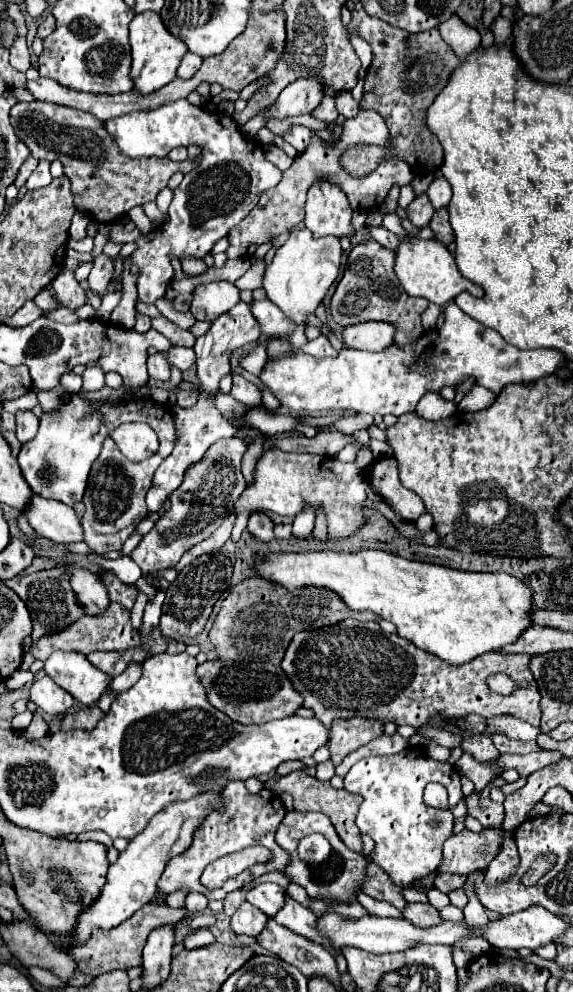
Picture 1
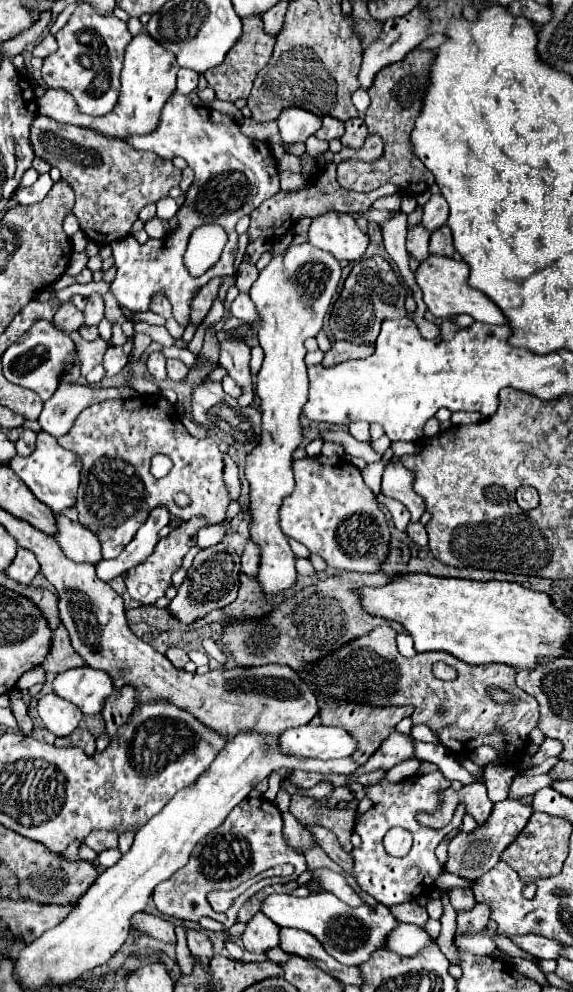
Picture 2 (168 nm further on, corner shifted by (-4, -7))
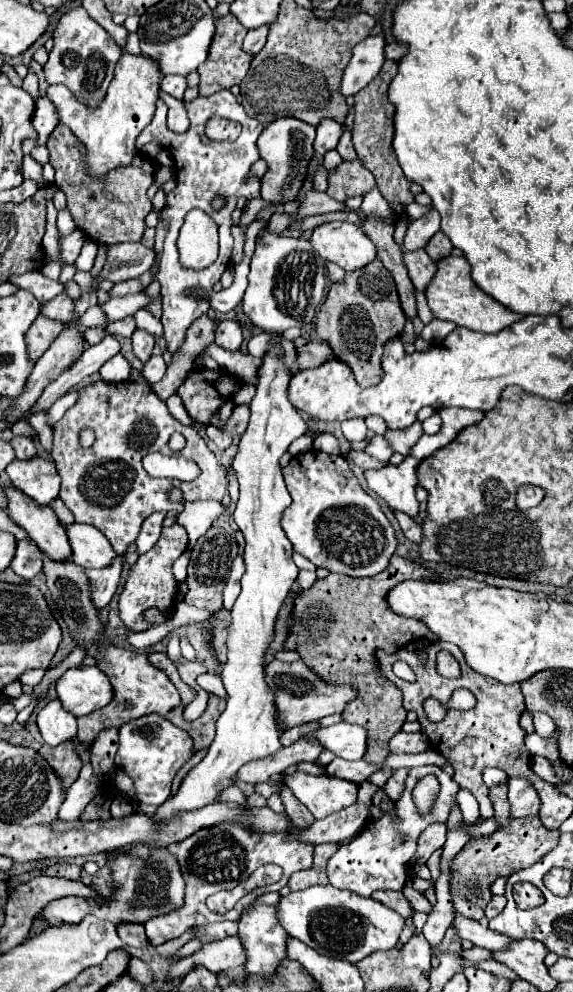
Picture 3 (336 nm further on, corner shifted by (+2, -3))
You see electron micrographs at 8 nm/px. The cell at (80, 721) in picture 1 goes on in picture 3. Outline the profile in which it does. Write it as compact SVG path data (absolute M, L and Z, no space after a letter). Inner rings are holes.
M66 741L58 747L42 745L40 755L44 755L44 759L52 767L52 771L56 771L56 775L64 783L64 789L68 789L78 779L82 763L80 763L80 757L74 749L74 741Z

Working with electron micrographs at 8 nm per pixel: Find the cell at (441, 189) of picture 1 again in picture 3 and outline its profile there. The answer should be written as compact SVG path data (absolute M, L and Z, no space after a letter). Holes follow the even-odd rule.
M432 209L428 215L424 215L418 221L412 221L408 225L408 231L406 231L402 247L406 251L424 249L428 245L428 241L432 239L432 235L436 235L438 231L440 231L440 215L436 213L436 209Z

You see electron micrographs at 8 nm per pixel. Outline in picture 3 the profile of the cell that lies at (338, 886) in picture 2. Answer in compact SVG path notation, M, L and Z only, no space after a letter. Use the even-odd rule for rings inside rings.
M222 823L222 825L212 827L212 829L202 829L202 831L194 833L192 837L188 837L186 841L178 843L178 845L170 845L168 851L174 853L180 861L180 869L182 869L182 875L184 875L184 881L186 881L186 899L184 899L184 905L180 909L168 913L168 915L162 915L162 917L154 917L144 925L146 927L146 937L152 945L162 945L170 939L176 939L186 929L196 927L196 925L206 925L206 923L226 921L226 919L238 921L244 907L254 903L258 895L242 897L224 915L212 913L206 907L206 897L216 893L216 891L234 889L240 881L248 879L260 865L268 865L268 863L274 863L274 865L282 867L280 883L270 887L270 891L280 891L296 871L312 867L314 845L310 845L310 843L290 843L286 839L286 835L282 835L282 833L258 835L258 833L252 833L252 831L248 831L248 829L244 829L236 823Z

